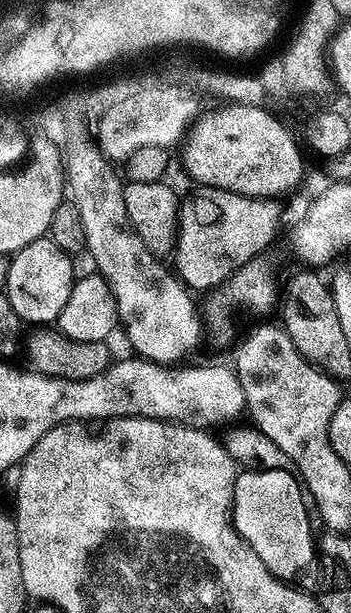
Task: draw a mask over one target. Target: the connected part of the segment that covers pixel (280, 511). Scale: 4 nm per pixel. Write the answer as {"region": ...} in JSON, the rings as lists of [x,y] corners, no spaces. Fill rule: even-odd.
{"region":[[[249,469],[235,478],[232,521],[271,574],[292,580],[313,559],[313,526],[308,522],[305,491],[294,472]]]}

